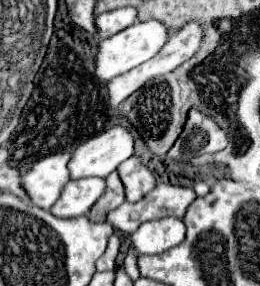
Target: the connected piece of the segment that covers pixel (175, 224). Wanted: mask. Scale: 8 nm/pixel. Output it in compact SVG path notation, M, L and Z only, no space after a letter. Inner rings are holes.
M154 219L142 223L132 235L130 235L130 247L134 253L140 255L158 255L172 247L176 247L184 239L186 227L182 219Z

